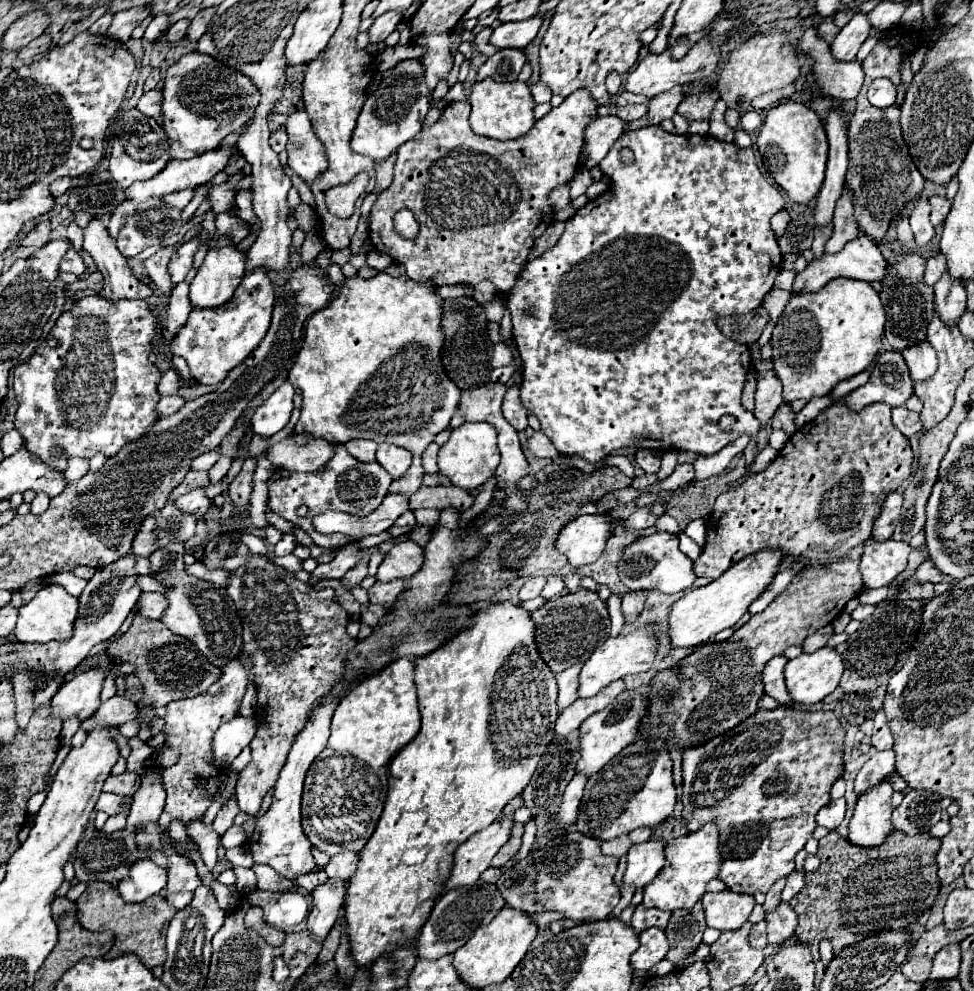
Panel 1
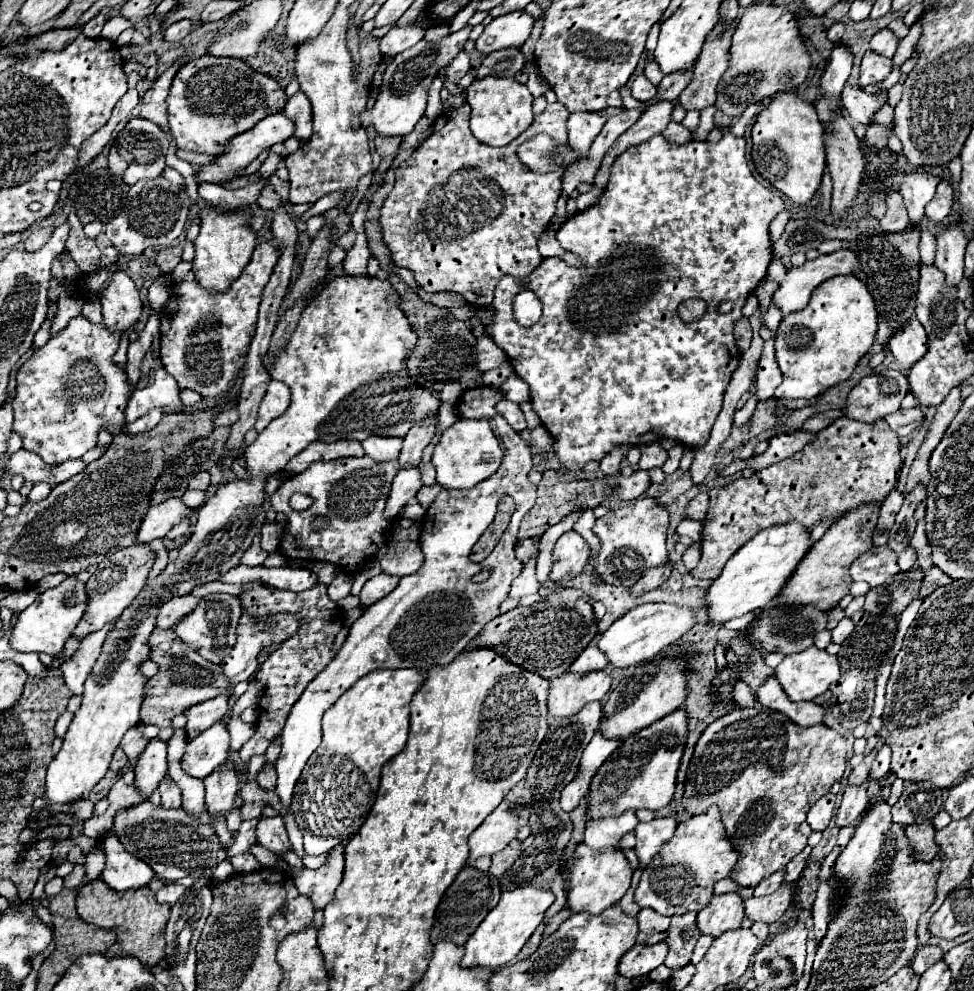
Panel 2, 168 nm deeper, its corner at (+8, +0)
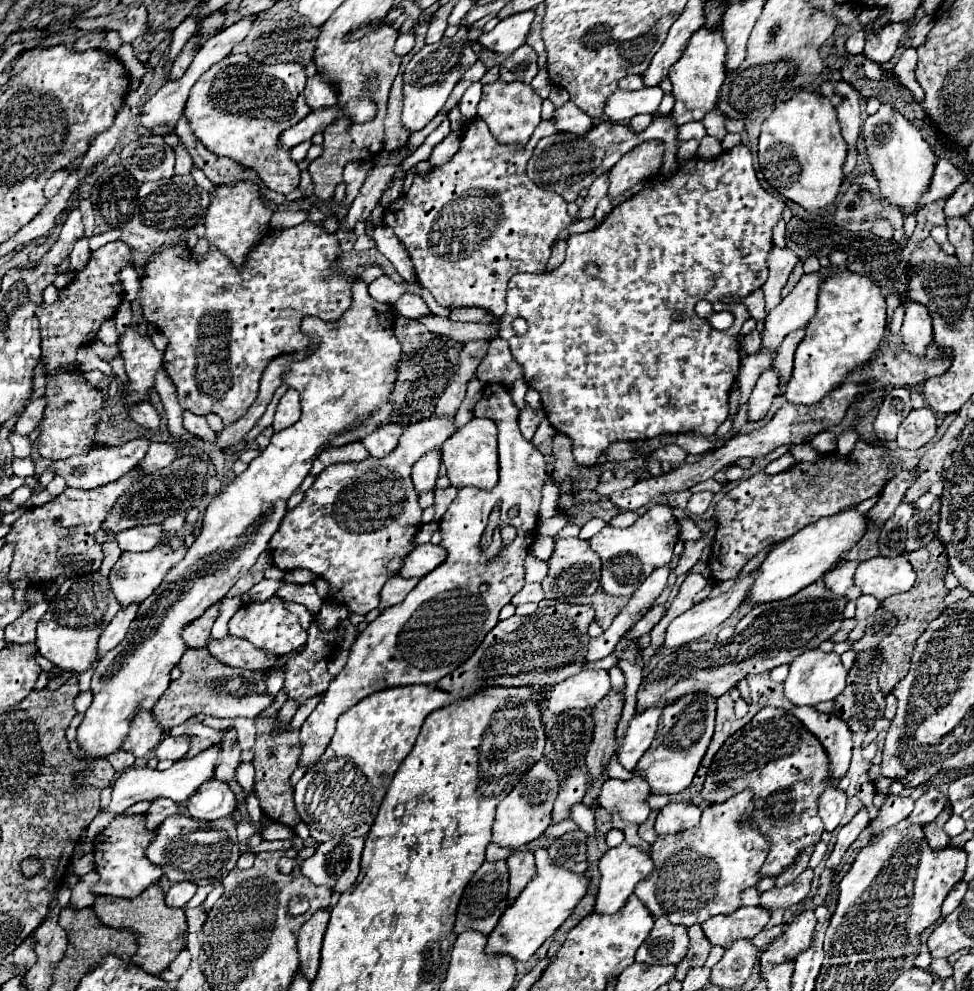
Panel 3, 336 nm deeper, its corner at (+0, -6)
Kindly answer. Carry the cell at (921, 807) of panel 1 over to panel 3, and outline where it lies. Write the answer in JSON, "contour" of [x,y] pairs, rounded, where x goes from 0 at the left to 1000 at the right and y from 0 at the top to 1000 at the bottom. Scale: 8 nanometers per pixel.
{"contour":[[[953,795],[943,807],[940,813],[936,817],[936,821],[932,823],[932,829],[949,834],[953,829],[957,829],[971,813],[971,803],[967,801],[967,797],[963,795]]]}

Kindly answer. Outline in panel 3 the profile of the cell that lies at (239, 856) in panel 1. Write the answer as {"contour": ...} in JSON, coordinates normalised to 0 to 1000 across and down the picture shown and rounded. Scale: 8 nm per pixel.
{"contour":[[[218,785],[214,791],[205,793],[201,801],[193,807],[193,819],[197,825],[211,823],[211,827],[238,825],[242,821],[242,805],[234,791]]]}

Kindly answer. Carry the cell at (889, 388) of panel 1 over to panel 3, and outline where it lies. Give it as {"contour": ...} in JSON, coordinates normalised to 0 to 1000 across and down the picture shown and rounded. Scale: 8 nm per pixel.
{"contour":[[[916,392],[910,396],[908,406],[903,408],[901,420],[897,424],[897,436],[903,444],[912,446],[920,442],[920,434],[924,426],[934,418],[934,394],[932,392]]]}

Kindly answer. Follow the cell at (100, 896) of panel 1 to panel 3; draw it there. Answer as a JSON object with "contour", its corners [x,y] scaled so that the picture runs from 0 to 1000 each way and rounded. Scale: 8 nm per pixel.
{"contour":[[[162,892],[152,894],[144,904],[140,906],[119,906],[119,904],[99,904],[97,908],[97,920],[103,926],[105,932],[113,936],[129,936],[136,942],[140,942],[142,951],[142,963],[136,965],[136,971],[142,973],[146,979],[164,983],[175,975],[175,971],[181,967],[181,963],[189,957],[189,947],[191,947],[191,924],[189,918],[185,916],[172,916],[168,912],[168,900]]]}

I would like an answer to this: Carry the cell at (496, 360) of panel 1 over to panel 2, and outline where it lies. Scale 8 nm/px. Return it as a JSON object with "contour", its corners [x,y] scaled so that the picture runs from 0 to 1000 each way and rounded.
{"contour":[[[493,339],[489,347],[489,371],[493,375],[501,375],[505,371],[511,371],[520,365],[520,357],[505,345],[503,339]]]}

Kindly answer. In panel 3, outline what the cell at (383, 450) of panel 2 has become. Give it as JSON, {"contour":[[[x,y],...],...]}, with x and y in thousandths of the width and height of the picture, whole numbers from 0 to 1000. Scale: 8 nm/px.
{"contour":[[[396,428],[396,430],[390,430],[386,436],[378,438],[372,444],[372,448],[380,456],[380,460],[394,462],[394,460],[398,460],[407,452],[407,446],[411,444],[411,440],[413,440],[413,430]]]}

